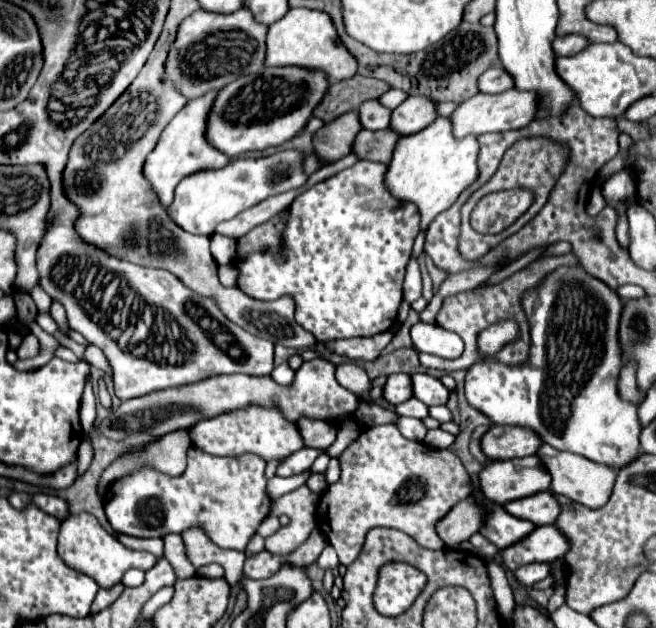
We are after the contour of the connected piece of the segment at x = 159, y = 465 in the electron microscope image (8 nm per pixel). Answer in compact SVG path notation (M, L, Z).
M179 430L167 436L161 436L159 440L143 446L141 450L127 452L119 456L111 466L105 468L105 472L99 478L97 490L107 492L115 480L129 476L131 472L137 472L139 468L155 468L157 472L179 476L187 468L187 448L189 446L191 446L189 432Z

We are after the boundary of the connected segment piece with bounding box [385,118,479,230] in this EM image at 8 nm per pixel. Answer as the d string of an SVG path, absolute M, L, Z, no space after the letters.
M437 118L429 128L417 134L403 136L393 152L393 160L385 172L387 190L395 200L411 202L419 208L421 230L425 230L437 214L447 210L457 196L477 178L477 152L479 144L475 136L463 140L453 138L449 118Z

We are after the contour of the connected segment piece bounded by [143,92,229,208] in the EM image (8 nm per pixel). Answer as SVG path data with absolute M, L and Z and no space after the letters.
M209 92L201 98L195 98L191 102L187 102L187 106L171 120L171 124L163 130L155 150L147 156L145 166L143 166L143 174L147 176L153 192L159 196L159 202L163 208L167 208L173 200L173 190L175 186L197 172L205 172L205 170L219 170L223 168L229 158L221 152L217 152L215 148L211 148L205 140L205 120L207 120L207 112L211 108L211 102L215 98L217 92Z

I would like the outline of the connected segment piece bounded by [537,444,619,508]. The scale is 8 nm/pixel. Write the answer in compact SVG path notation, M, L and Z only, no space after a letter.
M543 444L537 456L543 460L543 464L547 464L547 470L551 472L553 492L563 494L569 500L585 504L589 508L601 508L609 500L619 468L603 468L603 464L591 464L591 460L583 460L583 456L575 456L573 452L559 452L557 448L551 448L549 444Z

